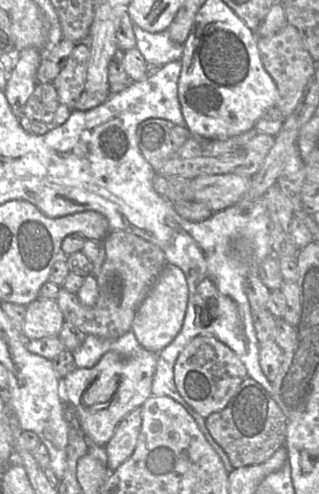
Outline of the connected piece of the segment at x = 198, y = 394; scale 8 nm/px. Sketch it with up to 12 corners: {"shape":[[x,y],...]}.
{"shape":[[192,339],[178,393],[204,418],[224,409],[246,367],[224,343]]}

